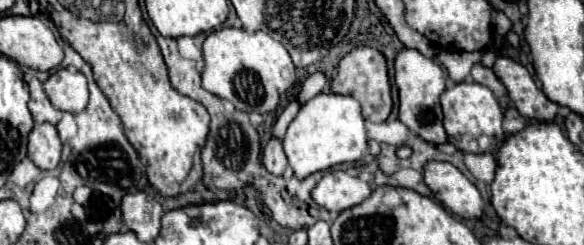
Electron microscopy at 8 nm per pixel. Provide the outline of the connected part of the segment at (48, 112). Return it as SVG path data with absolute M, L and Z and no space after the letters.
M30 78L28 82L30 86L30 102L28 102L28 108L32 112L32 118L34 122L42 124L42 122L50 122L50 124L56 124L60 118L62 118L62 112L56 110L48 96L44 94L44 88L42 88L42 82L38 78Z

